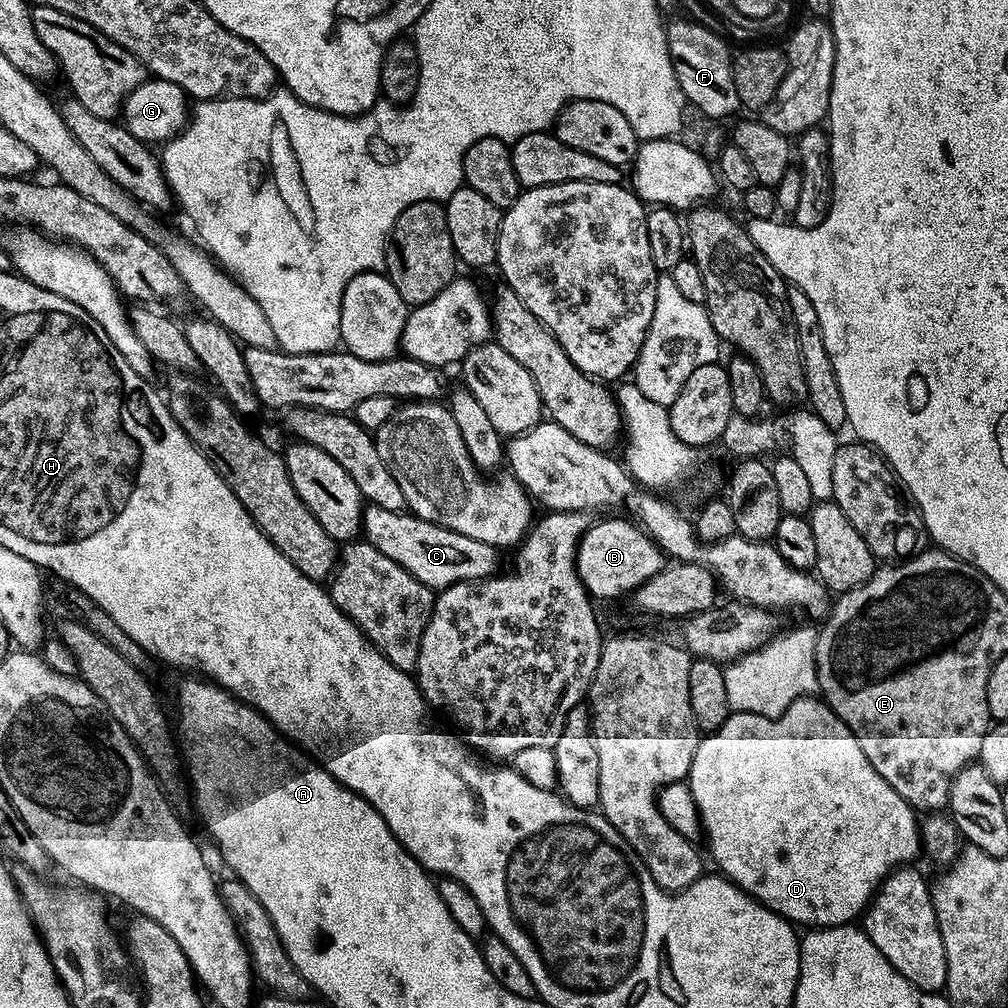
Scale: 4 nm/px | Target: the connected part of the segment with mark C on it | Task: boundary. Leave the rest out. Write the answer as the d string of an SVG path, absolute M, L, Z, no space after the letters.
M368 506L362 512L362 536L373 544L379 552L386 554L409 576L425 589L449 588L467 580L483 580L495 573L498 549L493 544L478 542L478 538L466 538L441 524L421 520L407 511L391 512L385 508Z

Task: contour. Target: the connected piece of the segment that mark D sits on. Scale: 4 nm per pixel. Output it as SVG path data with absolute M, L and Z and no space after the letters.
M799 696L798 699L789 701L785 711L769 723L772 725L765 732L764 724L766 720L763 716L755 716L749 712L732 712L721 722L719 728L701 735L700 745L691 749L692 761L688 763L686 783L700 815L703 835L708 835L708 852L716 863L715 871L793 925L837 928L839 924L852 924L855 916L857 915L857 919L869 903L880 881L897 866L912 862L916 852L918 856L921 851L917 813L912 805L900 797L898 790L894 790L894 786L890 786L890 782L886 782L886 778L882 778L882 774L878 774L878 770L870 766L856 737L833 714L823 699Z

